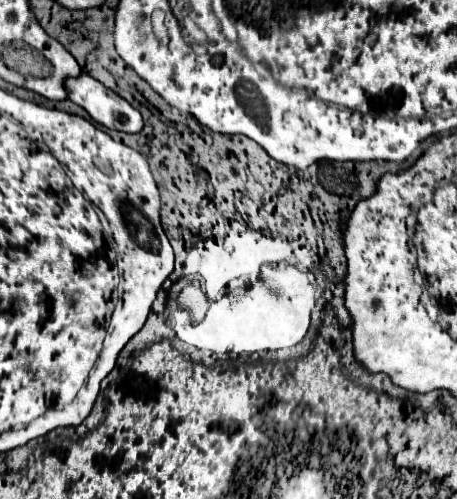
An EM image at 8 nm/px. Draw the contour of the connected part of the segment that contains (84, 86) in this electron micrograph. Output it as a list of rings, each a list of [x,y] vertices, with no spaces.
[[[88,72],[70,76],[64,84],[68,90],[68,100],[82,106],[94,122],[128,134],[136,134],[142,130],[144,124],[140,112],[116,92],[106,88],[102,82],[92,78]]]

